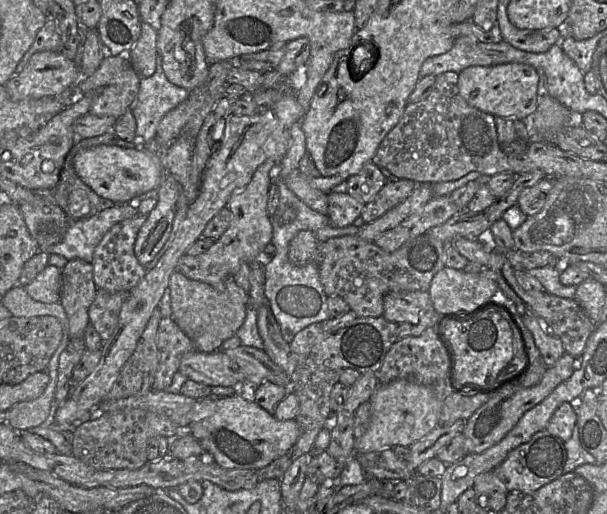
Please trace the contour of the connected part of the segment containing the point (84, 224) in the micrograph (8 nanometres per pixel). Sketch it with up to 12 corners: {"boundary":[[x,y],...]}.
{"boundary":[[133,202],[71,220],[63,239],[47,249],[92,263],[104,235],[137,216]]}

